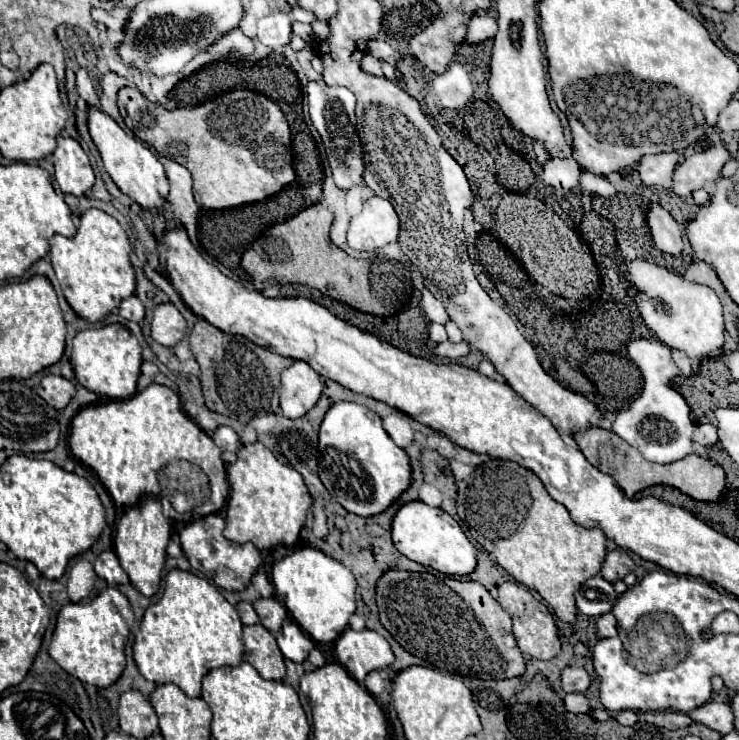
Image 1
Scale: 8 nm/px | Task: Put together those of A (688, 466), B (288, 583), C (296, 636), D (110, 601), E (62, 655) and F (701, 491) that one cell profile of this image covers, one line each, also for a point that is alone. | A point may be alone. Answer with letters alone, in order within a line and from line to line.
A F
B
C
D E

